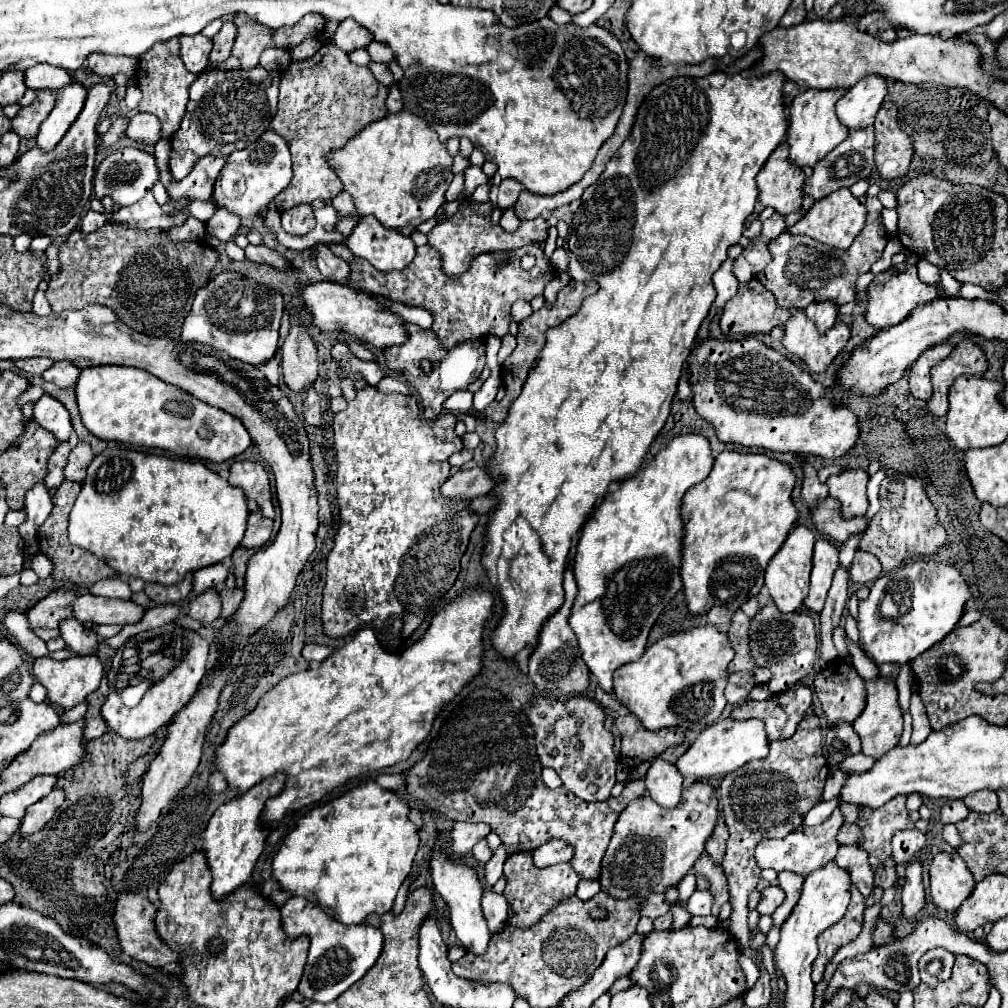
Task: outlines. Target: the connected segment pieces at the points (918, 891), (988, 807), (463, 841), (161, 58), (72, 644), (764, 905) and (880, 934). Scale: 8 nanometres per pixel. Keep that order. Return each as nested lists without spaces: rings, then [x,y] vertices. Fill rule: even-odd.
[[[914,861],[908,863],[906,867],[906,883],[902,887],[902,915],[906,919],[916,917],[922,907],[926,905],[926,897],[924,897],[924,885],[922,885],[922,863]]]
[[[984,789],[980,793],[972,793],[968,797],[964,797],[964,803],[968,805],[970,811],[978,811],[978,813],[992,813],[998,809],[998,795],[992,793],[990,789]]]
[[[456,822],[451,832],[451,852],[459,858],[469,857],[474,845],[489,833],[490,827],[486,823]]]
[[[170,39],[164,43],[156,43],[152,49],[148,49],[140,57],[138,73],[136,73],[136,85],[142,91],[142,101],[138,105],[138,111],[152,113],[162,123],[162,137],[172,137],[172,133],[178,129],[188,103],[188,87],[196,79],[194,73],[190,73],[182,59],[180,59],[180,41]]]
[[[68,617],[60,621],[60,635],[66,645],[78,655],[96,655],[96,633],[86,629],[76,617]]]
[[[772,885],[772,887],[766,887],[764,891],[762,891],[762,899],[760,899],[760,903],[758,903],[758,913],[760,915],[772,915],[774,911],[776,911],[776,907],[784,901],[784,891],[780,889],[780,887],[776,887],[776,885]]]
[[[878,919],[878,925],[876,925],[876,931],[874,931],[874,947],[876,945],[888,945],[892,943],[894,937],[892,937],[892,925],[886,921],[886,919]]]

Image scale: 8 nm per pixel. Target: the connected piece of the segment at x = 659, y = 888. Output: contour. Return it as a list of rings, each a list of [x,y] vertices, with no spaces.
[[[694,781],[684,789],[682,801],[674,809],[660,809],[650,797],[632,801],[620,813],[602,859],[602,891],[616,899],[648,899],[652,893],[664,893],[668,885],[676,885],[704,855],[704,845],[716,827],[716,817],[716,789],[706,781]]]

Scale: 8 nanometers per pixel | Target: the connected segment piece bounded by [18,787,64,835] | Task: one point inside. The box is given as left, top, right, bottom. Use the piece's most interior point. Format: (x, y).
(39, 814)

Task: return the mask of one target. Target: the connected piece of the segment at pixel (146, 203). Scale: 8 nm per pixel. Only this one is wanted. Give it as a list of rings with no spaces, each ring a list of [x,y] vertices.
[[[148,191],[138,203],[130,205],[130,207],[120,207],[112,219],[116,225],[126,225],[126,227],[142,227],[142,229],[172,229],[172,227],[182,227],[186,223],[186,219],[190,217],[188,211],[178,213],[176,217],[164,215],[162,207],[156,203],[154,195]]]

